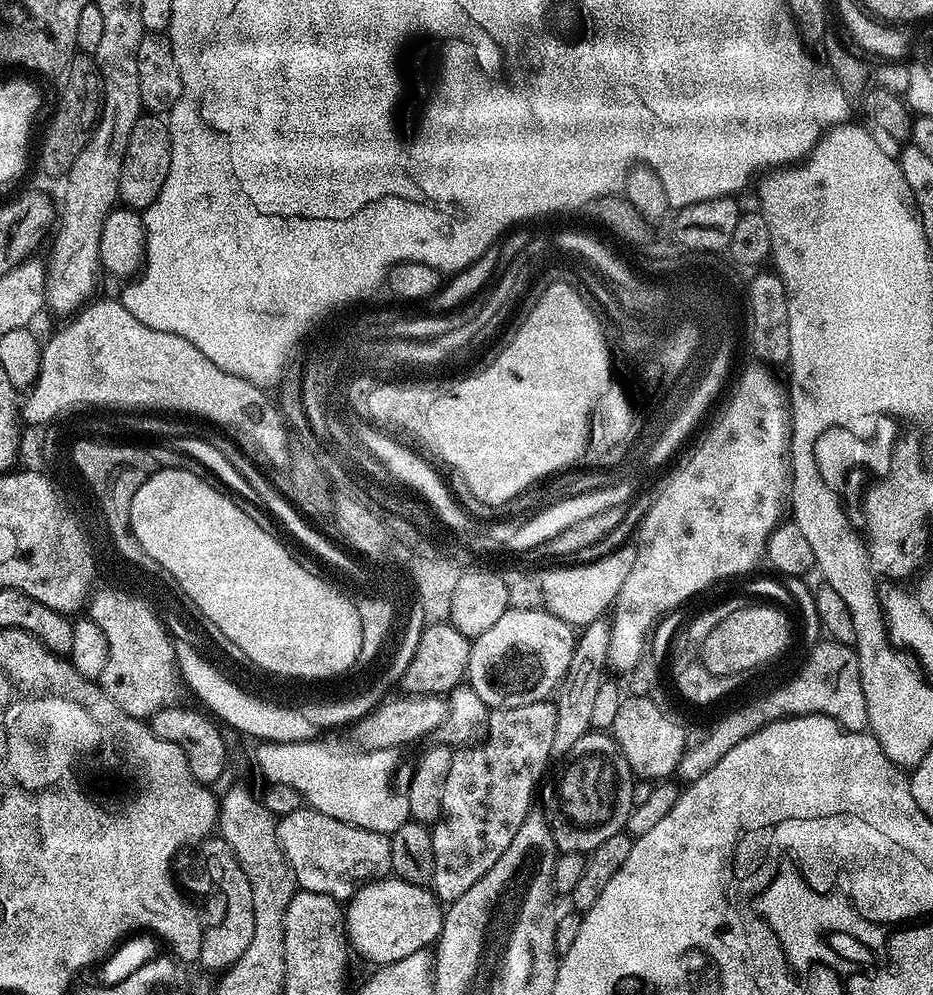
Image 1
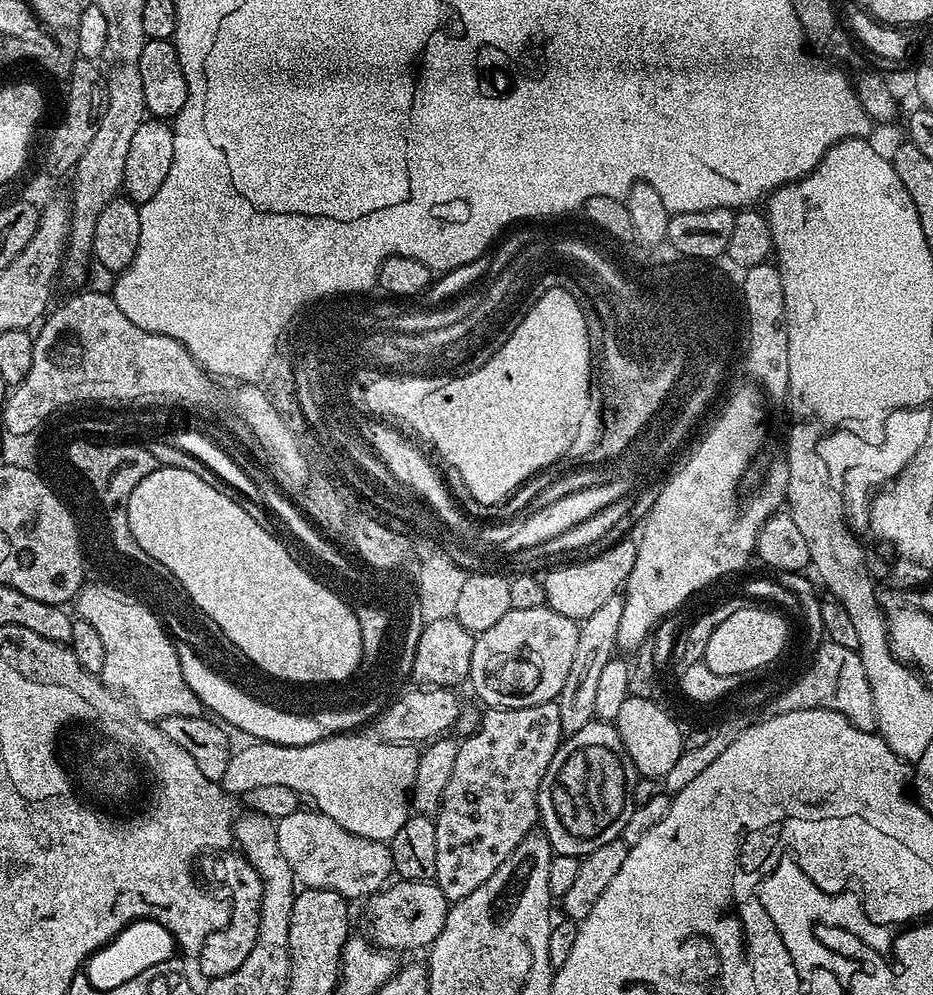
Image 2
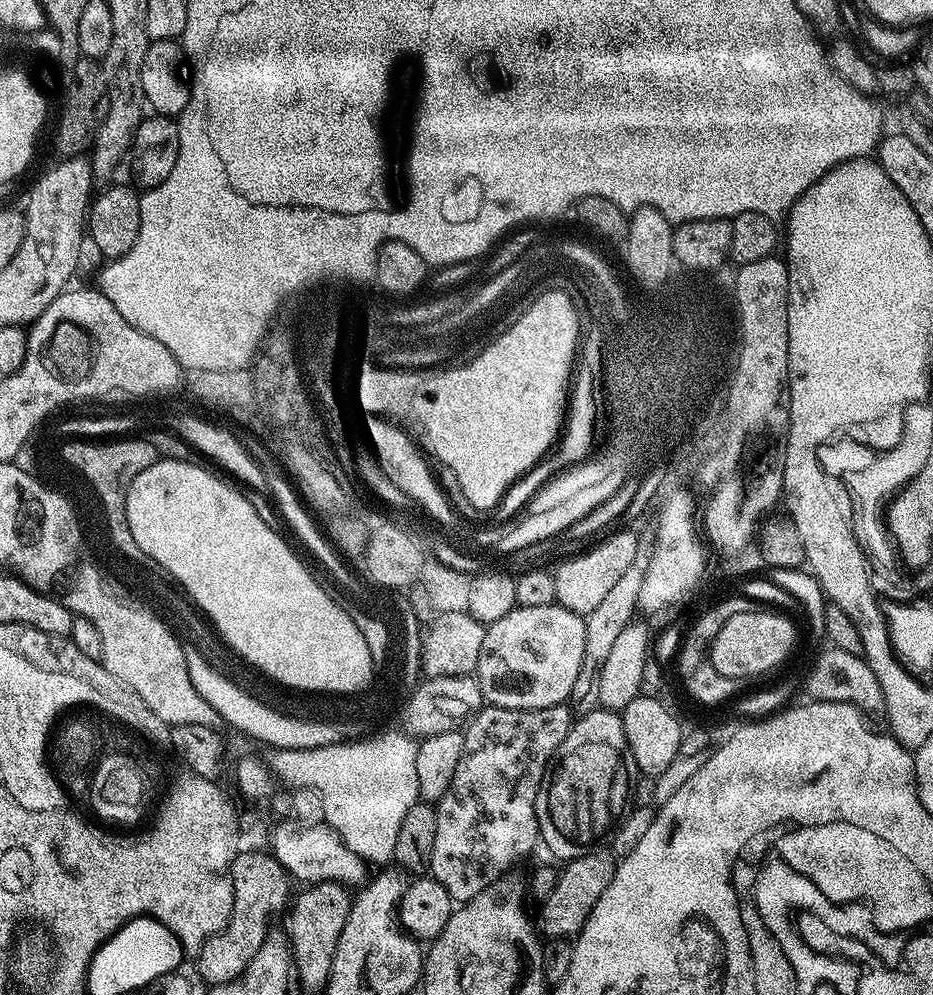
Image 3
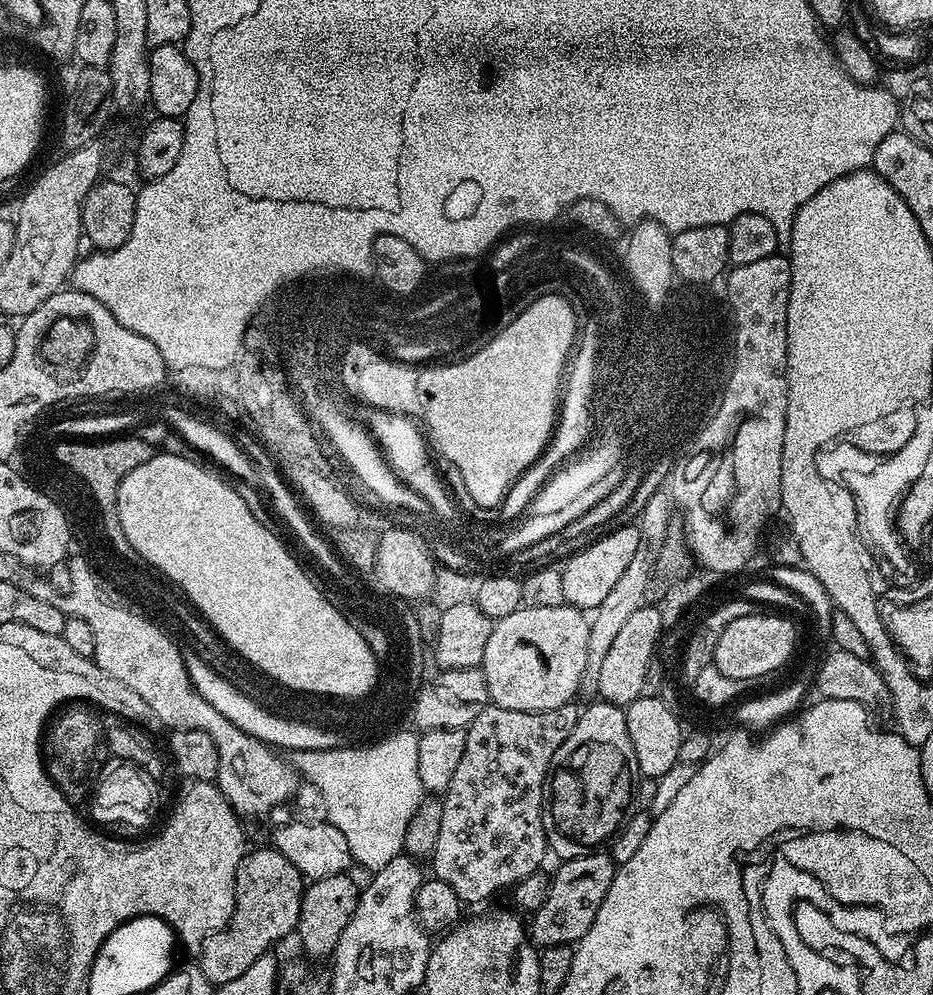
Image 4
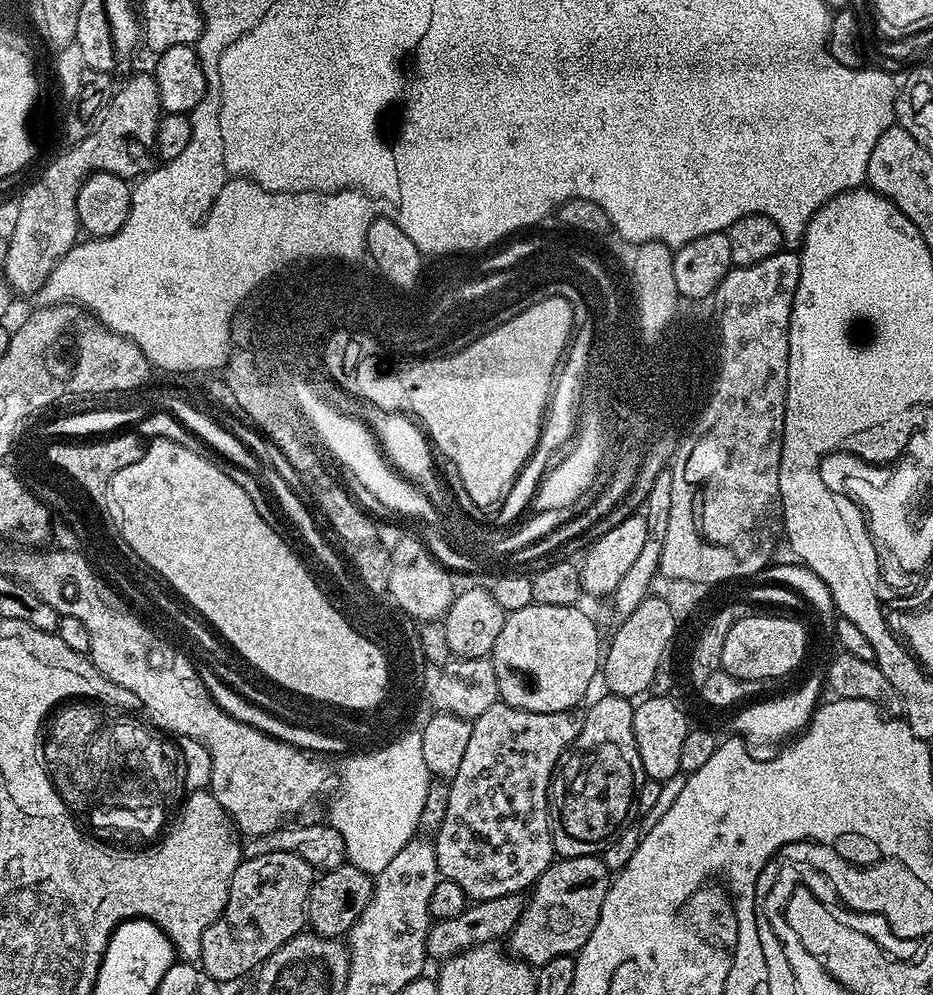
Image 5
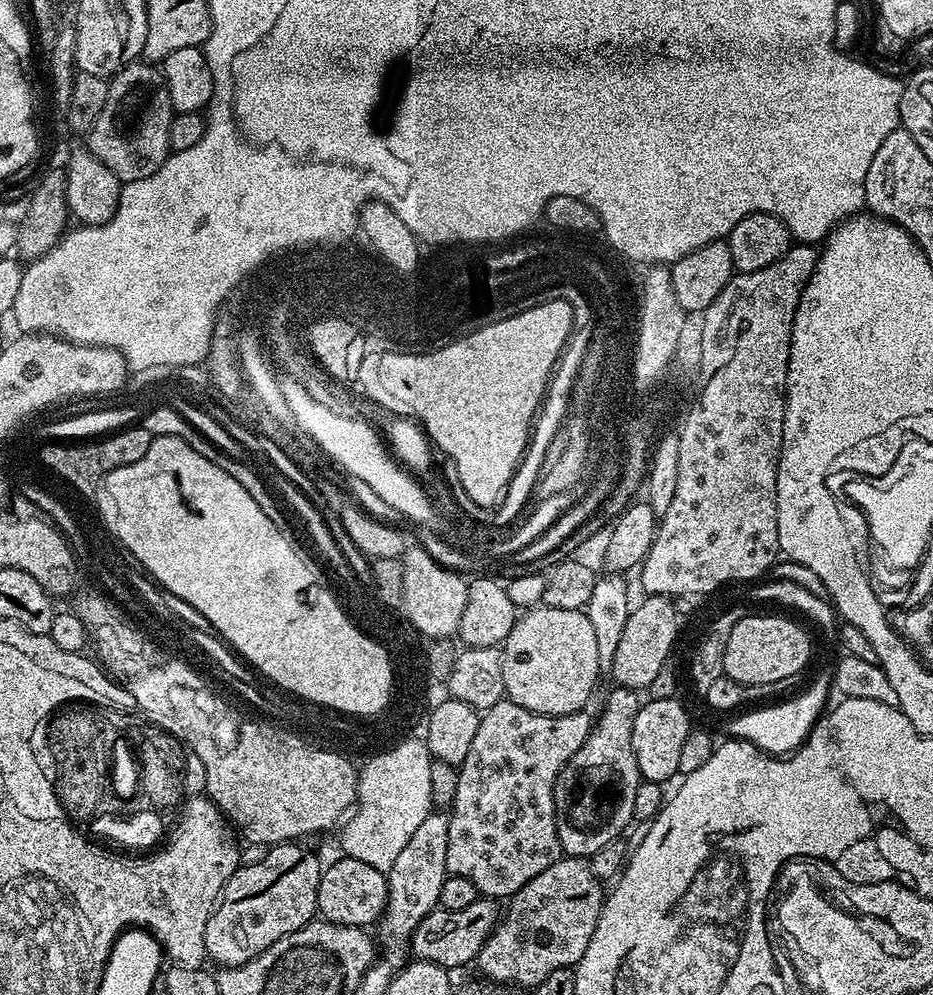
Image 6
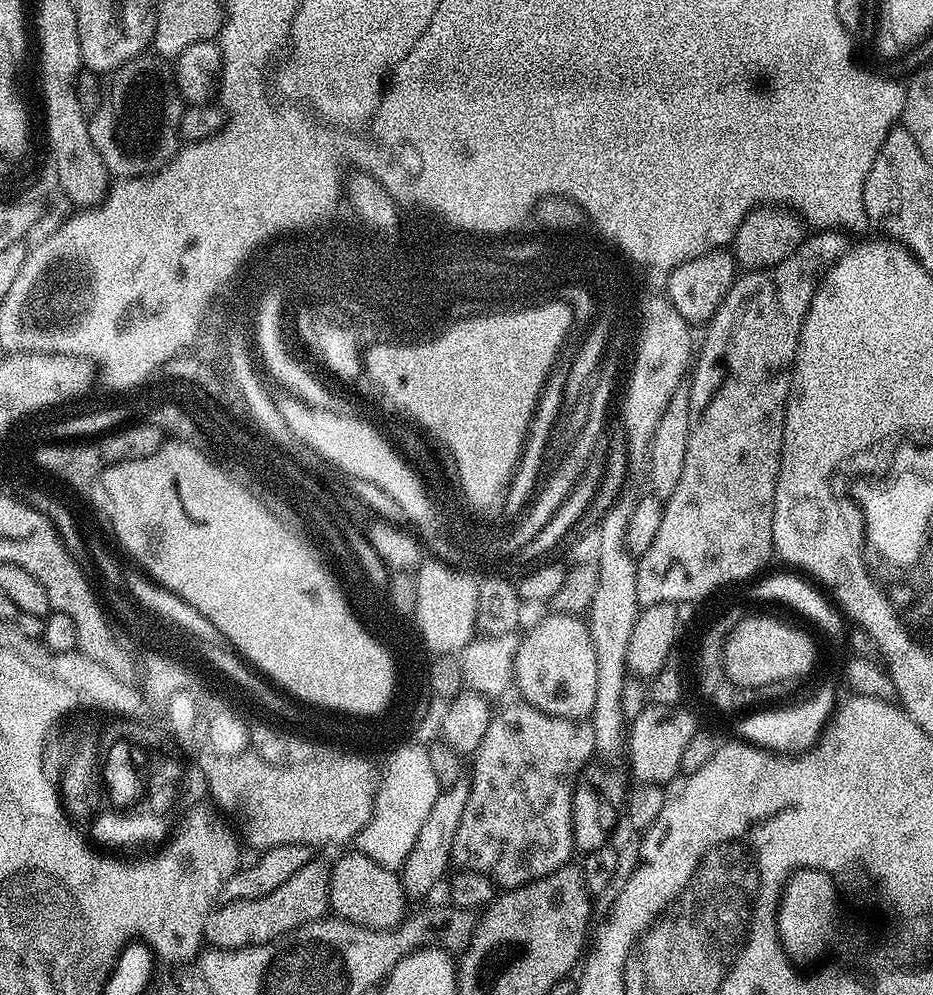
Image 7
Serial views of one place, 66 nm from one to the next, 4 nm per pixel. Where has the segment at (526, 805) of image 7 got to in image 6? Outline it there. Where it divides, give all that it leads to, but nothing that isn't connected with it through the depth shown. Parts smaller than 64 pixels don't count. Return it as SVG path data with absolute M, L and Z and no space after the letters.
M505 698L499 700L494 706L490 706L488 711L481 715L478 731L474 734L474 742L470 742L470 750L466 753L466 758L458 765L458 794L454 794L454 802L448 817L450 842L446 846L446 866L449 876L470 878L470 882L474 882L476 891L481 897L501 898L500 896L504 896L503 898L511 898L515 892L522 890L522 886L526 886L526 882L530 882L530 878L538 878L538 874L542 874L542 870L546 870L546 866L550 866L560 859L562 853L556 833L556 779L566 766L566 762L570 758L574 758L574 754L578 754L578 750L582 750L582 742L586 742L594 723L593 713L590 713L591 711L581 710L561 716L547 716L526 710L514 701Z

